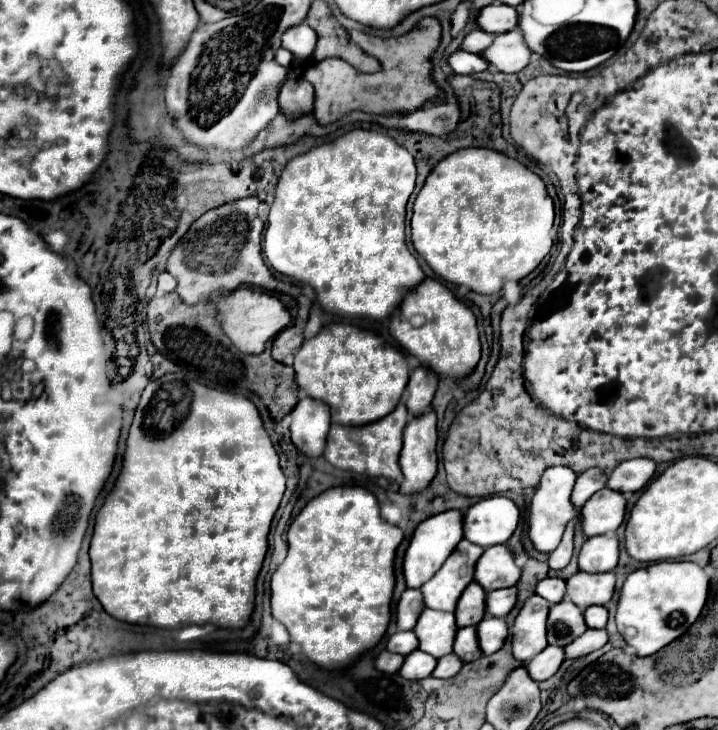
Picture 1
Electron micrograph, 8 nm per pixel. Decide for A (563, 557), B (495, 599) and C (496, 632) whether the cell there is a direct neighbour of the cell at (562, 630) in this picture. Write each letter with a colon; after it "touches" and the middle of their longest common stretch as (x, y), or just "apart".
A: apart
B: apart
C: apart

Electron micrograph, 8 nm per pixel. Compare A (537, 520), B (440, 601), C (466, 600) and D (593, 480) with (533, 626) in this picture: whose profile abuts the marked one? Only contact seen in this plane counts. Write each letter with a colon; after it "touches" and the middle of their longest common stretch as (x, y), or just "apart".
A: apart
B: apart
C: apart
D: apart

